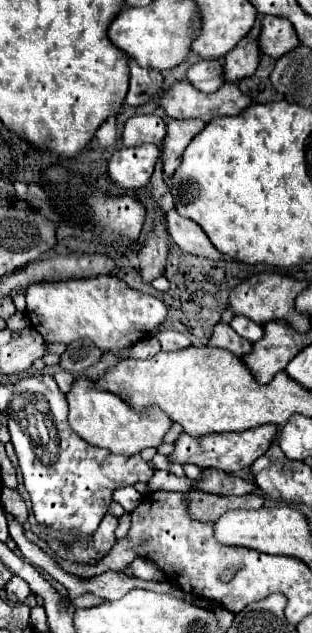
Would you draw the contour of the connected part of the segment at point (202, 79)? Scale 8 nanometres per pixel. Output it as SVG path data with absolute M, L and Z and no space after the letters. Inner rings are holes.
M201 60L189 68L187 80L201 92L215 92L225 82L223 64L217 60Z

